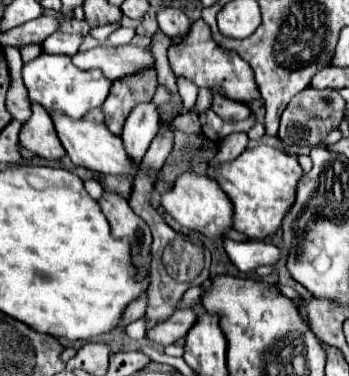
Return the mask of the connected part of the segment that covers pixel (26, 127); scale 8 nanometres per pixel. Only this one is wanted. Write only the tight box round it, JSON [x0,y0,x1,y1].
[20,105,66,161]

